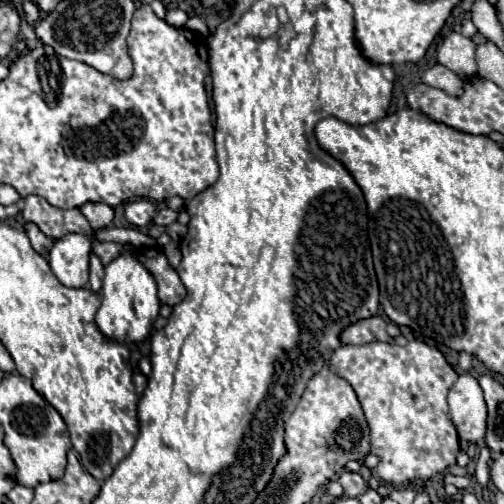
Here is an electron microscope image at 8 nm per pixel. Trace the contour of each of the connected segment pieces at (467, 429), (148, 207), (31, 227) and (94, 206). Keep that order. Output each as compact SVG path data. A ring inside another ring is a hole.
M470 373L460 375L448 391L448 405L460 439L466 439L470 443L484 439L486 403L476 377Z
M148 199L132 201L132 203L126 203L126 207L124 207L124 217L134 227L146 227L146 225L150 225L154 213L156 213L156 207Z
M24 223L24 231L26 231L32 247L34 247L42 257L48 257L50 249L52 249L52 245L54 245L54 239L50 239L48 235L44 235L44 233L38 229L38 225L34 225L34 223Z
M84 203L80 207L80 211L90 221L92 229L102 229L102 227L110 225L114 219L114 209L104 203Z

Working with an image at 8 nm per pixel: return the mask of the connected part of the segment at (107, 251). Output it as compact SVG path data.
M100 241L94 243L94 253L100 257L100 261L104 265L114 261L122 251L124 251L124 247L120 243L100 243Z

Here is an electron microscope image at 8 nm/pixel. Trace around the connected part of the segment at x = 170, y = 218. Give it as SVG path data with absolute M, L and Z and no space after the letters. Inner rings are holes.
M162 205L162 207L158 209L156 217L154 217L154 223L156 223L156 225L170 225L170 223L176 221L176 217L178 217L176 211L172 211L172 209L168 209L168 207Z

